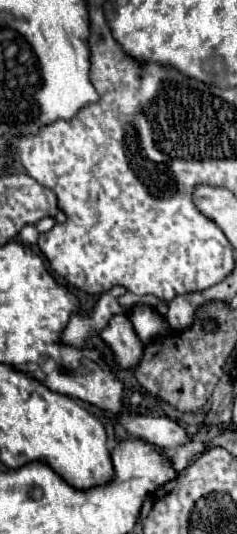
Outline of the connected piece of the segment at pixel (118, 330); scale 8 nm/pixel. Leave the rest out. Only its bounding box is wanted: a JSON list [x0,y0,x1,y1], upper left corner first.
[100,313,144,367]

